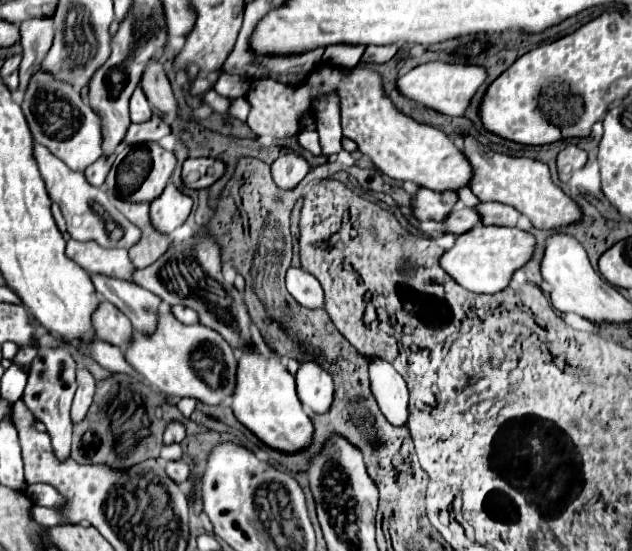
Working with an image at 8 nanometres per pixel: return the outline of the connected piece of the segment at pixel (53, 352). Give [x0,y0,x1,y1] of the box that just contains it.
[23,348,75,460]

